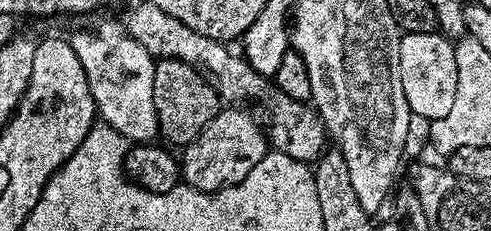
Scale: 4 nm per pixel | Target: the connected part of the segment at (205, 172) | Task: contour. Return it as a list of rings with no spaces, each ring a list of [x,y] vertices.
[[[223,106],[219,113],[212,118],[182,149],[181,155],[181,180],[190,188],[202,192],[216,192],[227,188],[231,184],[241,182],[261,158],[265,158],[269,151],[269,141],[264,129],[246,112],[243,106]]]

